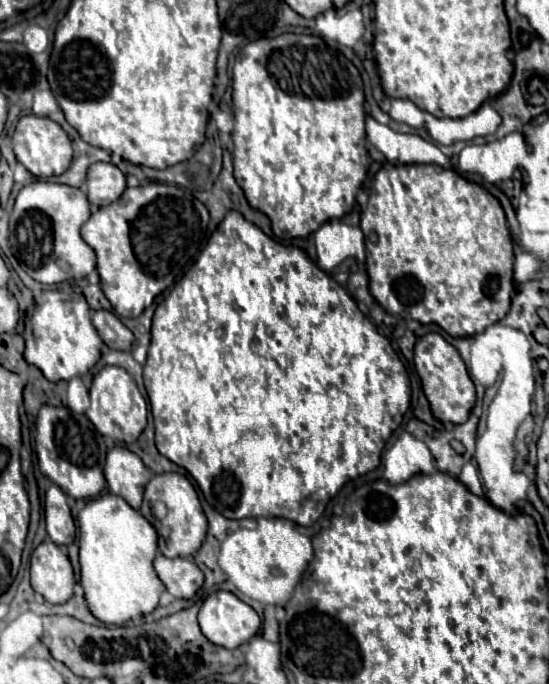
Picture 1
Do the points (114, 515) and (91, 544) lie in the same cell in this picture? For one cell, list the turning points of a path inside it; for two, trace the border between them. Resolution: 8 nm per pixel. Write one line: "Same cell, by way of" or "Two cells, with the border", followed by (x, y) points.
Same cell, by way of (98, 528)

